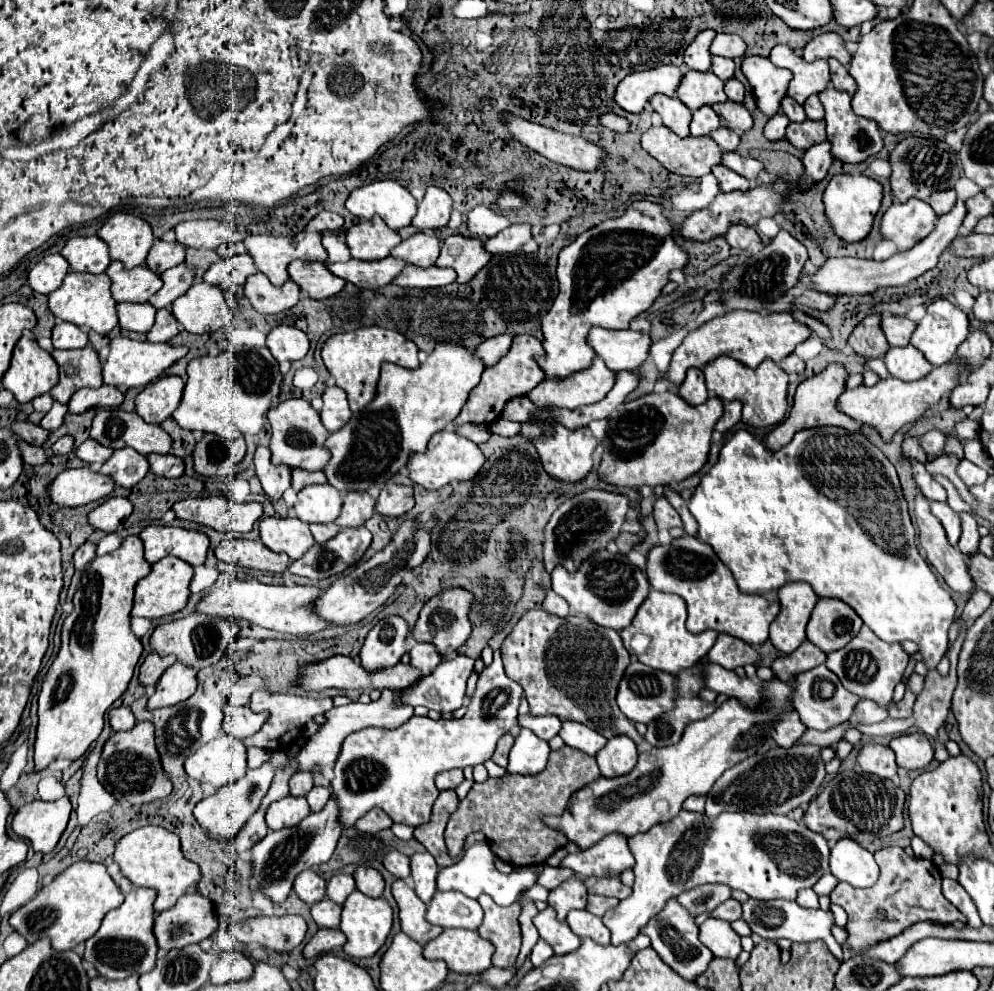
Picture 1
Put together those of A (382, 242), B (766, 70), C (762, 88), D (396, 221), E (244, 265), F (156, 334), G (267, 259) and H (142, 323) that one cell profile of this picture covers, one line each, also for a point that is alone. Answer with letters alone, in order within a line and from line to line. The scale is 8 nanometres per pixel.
A
B C
D
E
F
G
H

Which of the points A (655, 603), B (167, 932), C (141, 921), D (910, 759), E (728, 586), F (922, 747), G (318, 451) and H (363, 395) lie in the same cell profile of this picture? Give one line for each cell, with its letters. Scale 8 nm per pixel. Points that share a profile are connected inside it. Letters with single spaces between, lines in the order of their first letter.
A
B
C
D F
E
G
H

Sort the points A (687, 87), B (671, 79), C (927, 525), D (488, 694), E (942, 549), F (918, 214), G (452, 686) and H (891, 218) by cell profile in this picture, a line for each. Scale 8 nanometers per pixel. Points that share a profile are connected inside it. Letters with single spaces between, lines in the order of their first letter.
A
B
C E
D
F H
G

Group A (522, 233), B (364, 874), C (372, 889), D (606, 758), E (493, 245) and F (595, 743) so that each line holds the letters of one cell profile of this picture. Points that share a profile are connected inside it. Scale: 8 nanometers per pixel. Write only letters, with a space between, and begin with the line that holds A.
A E
B C
D
F

